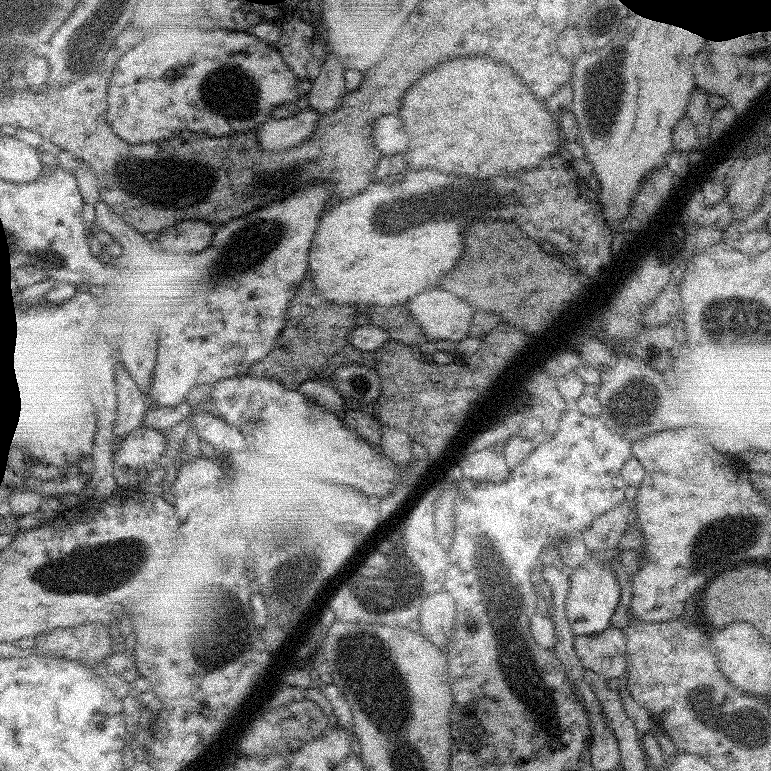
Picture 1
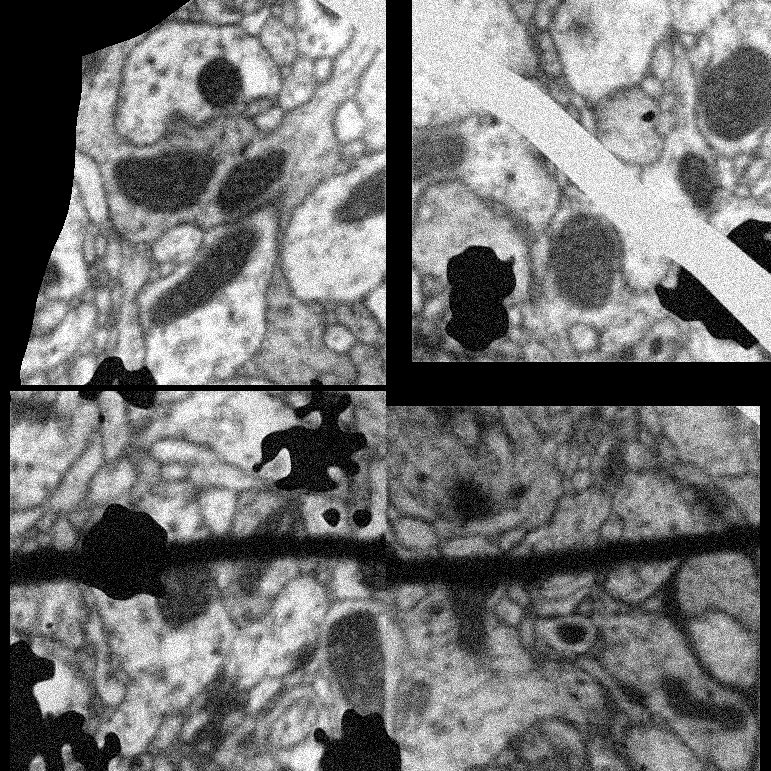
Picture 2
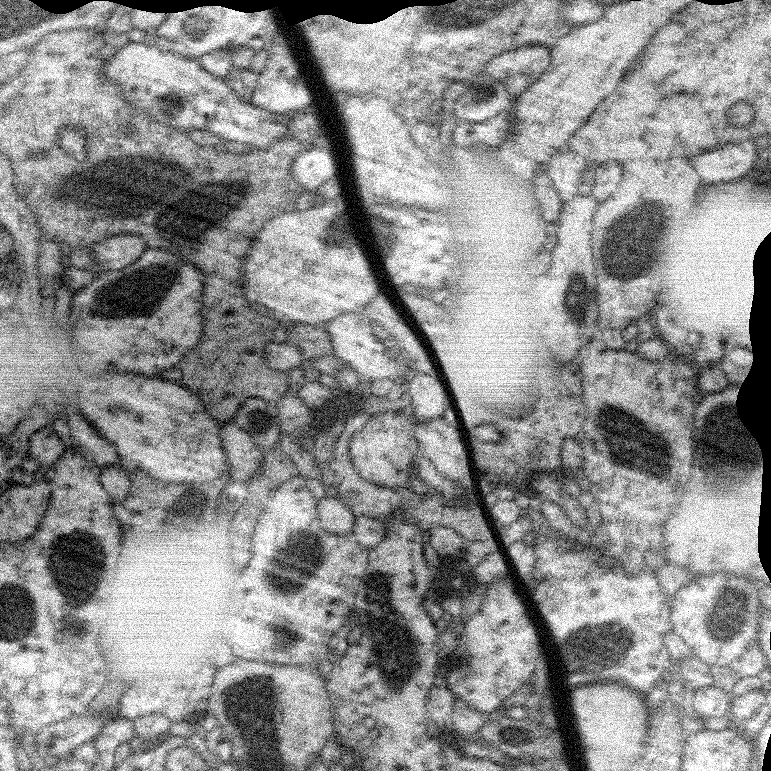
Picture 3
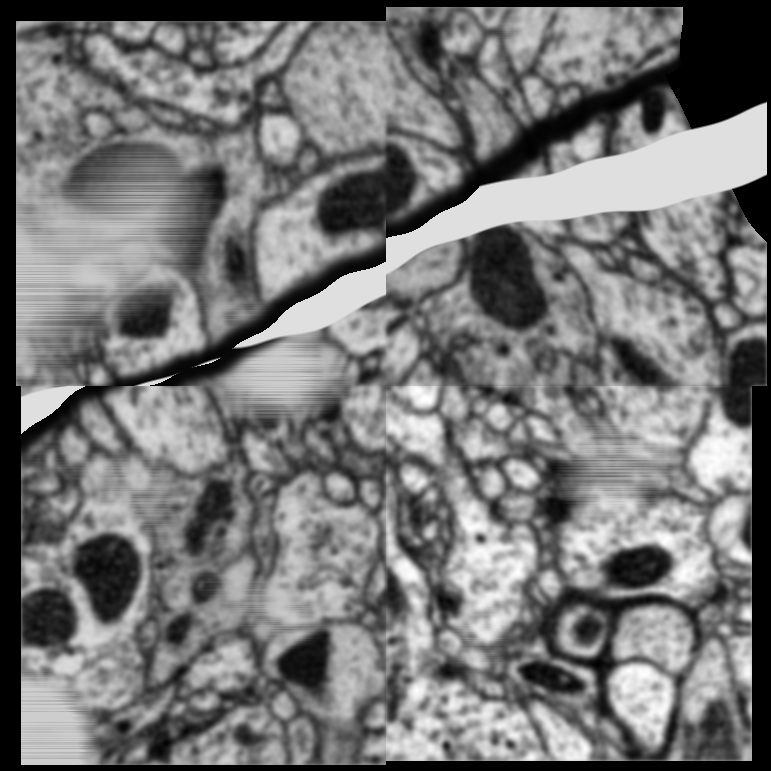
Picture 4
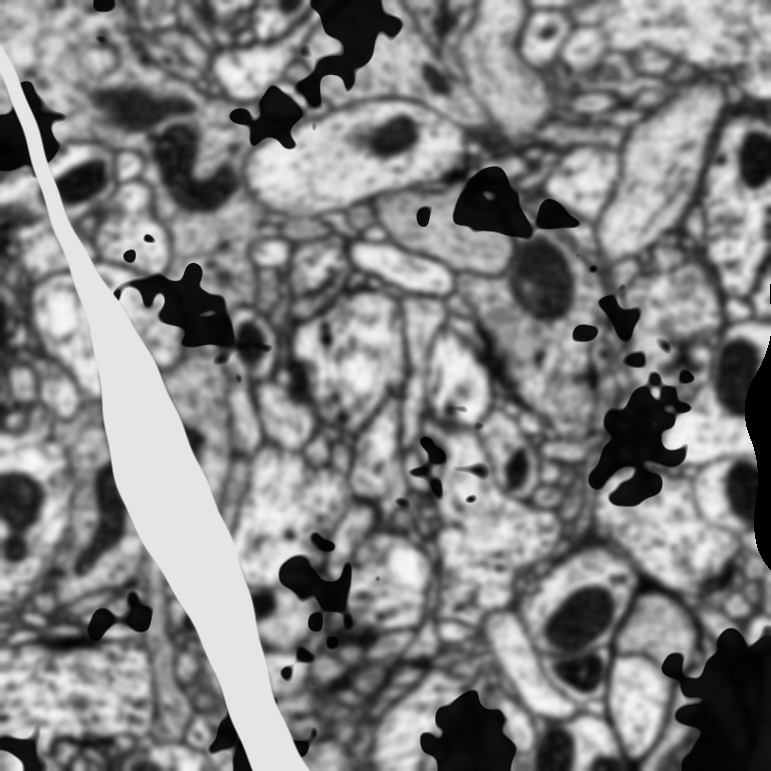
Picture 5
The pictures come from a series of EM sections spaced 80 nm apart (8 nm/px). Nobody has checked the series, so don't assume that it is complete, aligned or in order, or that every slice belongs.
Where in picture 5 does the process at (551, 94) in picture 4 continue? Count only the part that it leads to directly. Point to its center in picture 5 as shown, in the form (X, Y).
(582, 51)

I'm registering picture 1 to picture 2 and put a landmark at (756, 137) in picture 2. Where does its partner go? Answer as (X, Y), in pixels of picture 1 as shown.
(730, 172)

